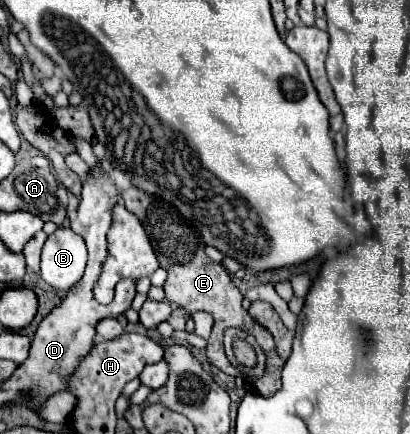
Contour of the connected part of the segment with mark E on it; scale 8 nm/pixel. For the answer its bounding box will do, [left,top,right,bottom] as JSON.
[123,188,285,396]

